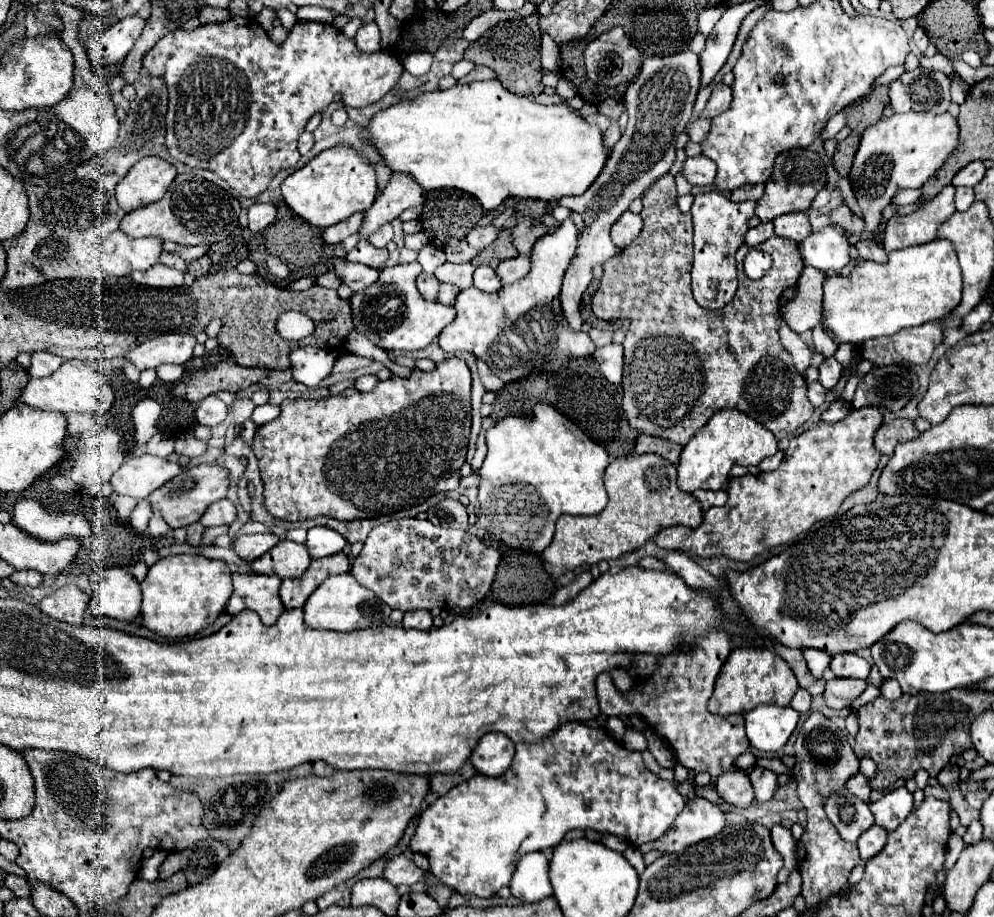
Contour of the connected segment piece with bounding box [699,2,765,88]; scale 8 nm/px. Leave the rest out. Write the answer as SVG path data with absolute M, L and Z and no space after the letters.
M743 2L743 4L733 4L729 6L723 16L719 18L719 22L715 24L713 32L709 34L707 42L705 42L705 50L699 54L699 64L701 64L701 88L705 88L715 74L721 70L721 66L725 64L731 46L737 38L737 30L741 20L755 8L761 6L765 2Z

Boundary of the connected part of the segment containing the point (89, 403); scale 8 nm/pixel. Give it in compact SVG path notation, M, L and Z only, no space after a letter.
M71 360L71 362L63 362L61 368L47 378L31 378L21 394L21 400L27 406L39 408L39 410L57 410L63 414L69 414L69 412L103 414L111 408L113 390L97 370L85 366L77 360Z

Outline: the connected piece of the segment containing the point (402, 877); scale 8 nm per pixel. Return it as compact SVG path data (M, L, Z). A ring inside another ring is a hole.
M393 856L389 860L389 870L385 866L385 878L389 878L389 882L393 886L413 886L417 882L425 882L427 878L431 878L433 874L429 870L421 870L409 856Z

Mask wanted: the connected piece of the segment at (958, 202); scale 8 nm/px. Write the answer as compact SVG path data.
M957 188L957 192L955 192L955 206L957 206L959 212L967 210L973 202L975 202L973 188Z

